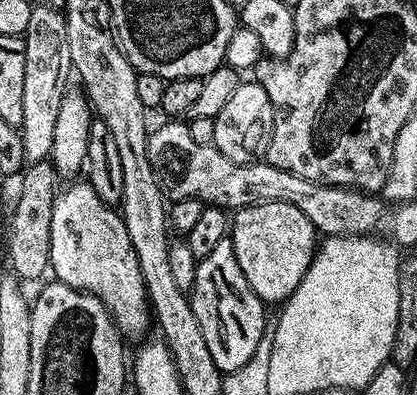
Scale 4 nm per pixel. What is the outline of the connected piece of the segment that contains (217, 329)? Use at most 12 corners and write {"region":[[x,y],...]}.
{"region":[[233,247],[198,261],[191,301],[233,376],[266,341],[267,306]]}

